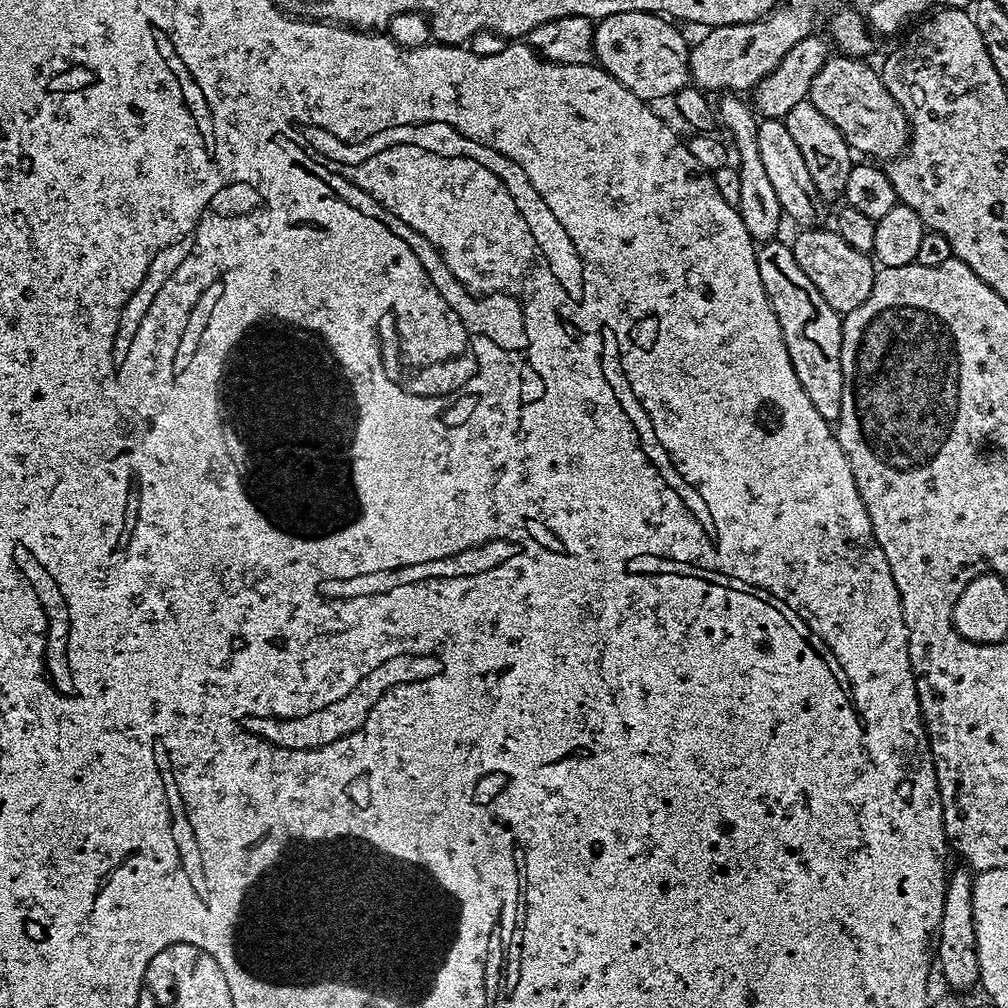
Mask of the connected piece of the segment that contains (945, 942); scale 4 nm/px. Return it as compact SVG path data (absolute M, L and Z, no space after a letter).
M960 866L948 877L948 884L944 888L944 905L940 919L940 931L936 933L934 941L934 960L938 965L938 972L944 975L951 991L965 994L980 983L980 967L978 966L978 950L976 949L976 935L974 934L974 908L972 906L973 873L967 867Z

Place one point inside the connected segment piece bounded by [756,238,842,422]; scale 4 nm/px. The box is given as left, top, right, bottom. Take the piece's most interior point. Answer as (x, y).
(812, 330)

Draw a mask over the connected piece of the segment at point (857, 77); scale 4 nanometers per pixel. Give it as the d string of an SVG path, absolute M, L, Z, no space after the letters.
M833 55L824 63L822 70L814 74L808 99L815 108L822 110L822 114L826 114L826 118L830 118L853 153L860 155L861 152L864 155L861 157L887 162L896 159L908 147L908 120L898 102L894 102L886 90L879 71L864 63L868 62L855 56Z

